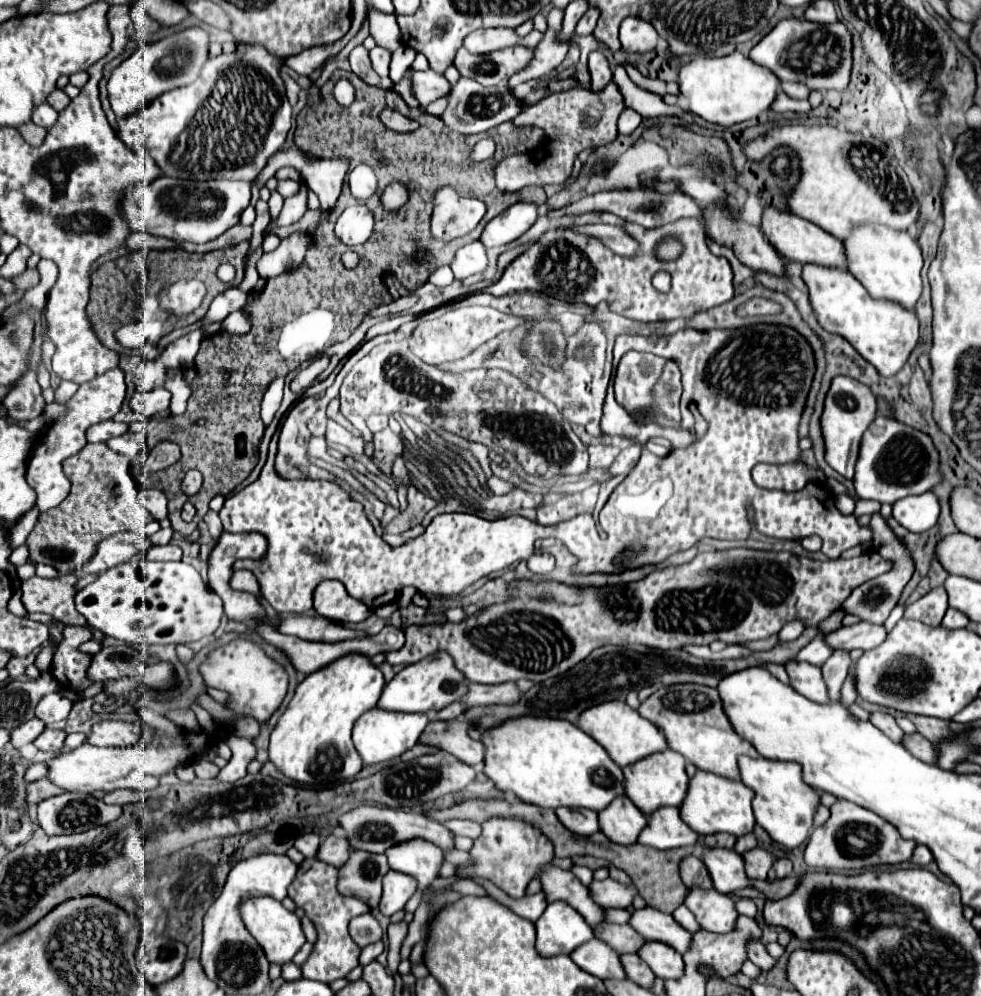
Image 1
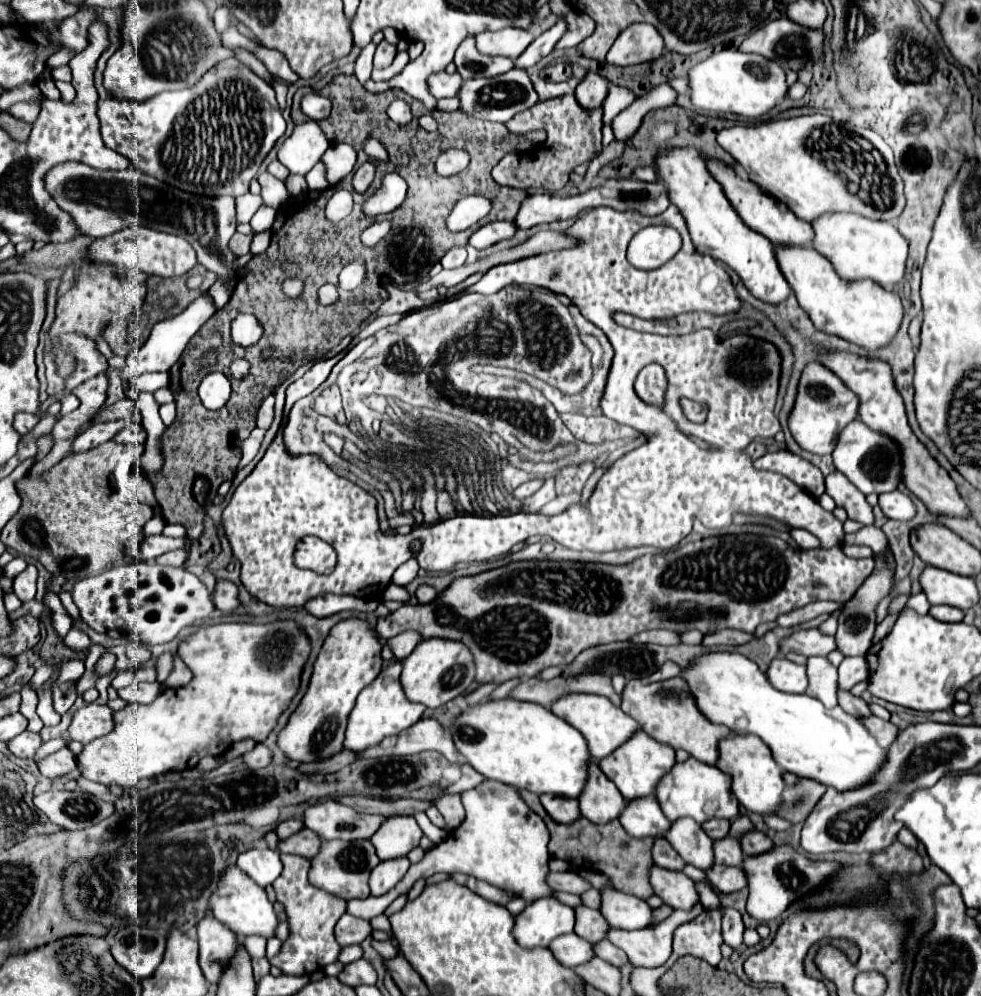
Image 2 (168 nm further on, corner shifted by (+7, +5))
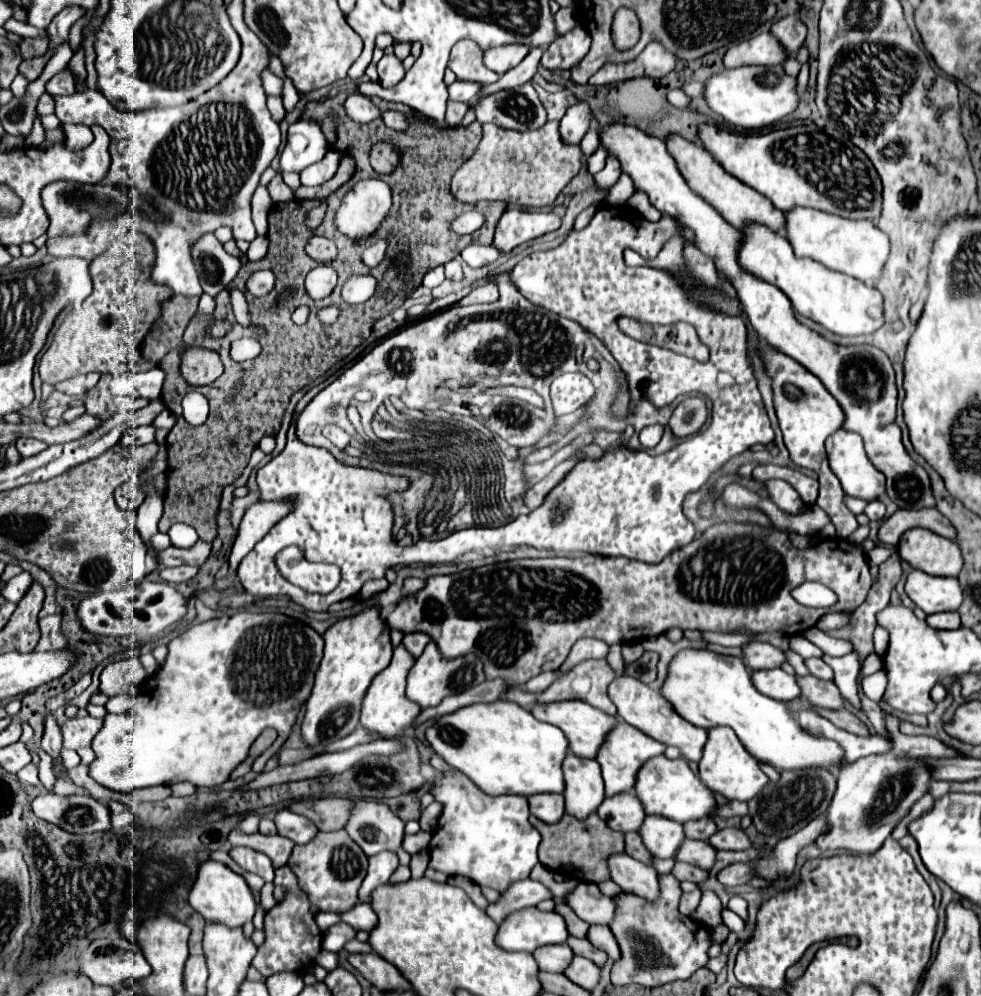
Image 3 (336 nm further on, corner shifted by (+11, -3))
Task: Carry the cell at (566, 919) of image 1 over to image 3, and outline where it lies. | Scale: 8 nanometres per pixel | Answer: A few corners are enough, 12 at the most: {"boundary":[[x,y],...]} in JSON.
{"boundary":[[522,908],[504,918],[496,944],[534,952],[568,940],[558,912]]}

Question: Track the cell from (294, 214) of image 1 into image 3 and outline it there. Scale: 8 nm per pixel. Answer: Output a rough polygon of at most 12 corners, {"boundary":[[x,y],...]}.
{"boundary":[[316,122],[288,128],[280,172],[302,172],[328,152]]}

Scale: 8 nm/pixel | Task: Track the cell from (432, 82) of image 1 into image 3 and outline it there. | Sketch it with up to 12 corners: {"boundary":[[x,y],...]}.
{"boundary":[[456,80],[448,86],[450,100],[470,102],[480,84]]}

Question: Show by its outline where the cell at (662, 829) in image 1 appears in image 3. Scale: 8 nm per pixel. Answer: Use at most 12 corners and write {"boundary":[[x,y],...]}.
{"boundary":[[634,792],[596,812],[616,832],[638,832],[646,814]]}

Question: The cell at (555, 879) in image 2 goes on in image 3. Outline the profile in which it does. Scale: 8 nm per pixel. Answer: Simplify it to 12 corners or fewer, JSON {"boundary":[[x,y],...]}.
{"boundary":[[540,882],[512,884],[486,914],[502,922],[510,912],[554,894]]}

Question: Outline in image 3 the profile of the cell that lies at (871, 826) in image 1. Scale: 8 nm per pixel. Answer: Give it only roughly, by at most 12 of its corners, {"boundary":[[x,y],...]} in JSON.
{"boundary":[[906,736],[838,774],[822,852],[874,854],[930,792],[928,760],[964,754]]}

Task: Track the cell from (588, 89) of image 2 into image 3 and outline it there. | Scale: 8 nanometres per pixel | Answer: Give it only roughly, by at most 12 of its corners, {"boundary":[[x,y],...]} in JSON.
{"boundary":[[576,100],[560,122],[564,142],[578,144],[594,116]]}

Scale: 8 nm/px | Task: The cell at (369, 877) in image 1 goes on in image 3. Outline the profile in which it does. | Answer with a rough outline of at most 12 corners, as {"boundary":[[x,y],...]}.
{"boundary":[[346,830],[296,846],[288,866],[322,912],[348,912],[368,856]]}

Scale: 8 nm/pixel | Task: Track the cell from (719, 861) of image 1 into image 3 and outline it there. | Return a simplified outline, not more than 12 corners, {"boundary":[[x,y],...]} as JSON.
{"boundary":[[646,816],[640,836],[656,858],[676,860],[684,826]]}

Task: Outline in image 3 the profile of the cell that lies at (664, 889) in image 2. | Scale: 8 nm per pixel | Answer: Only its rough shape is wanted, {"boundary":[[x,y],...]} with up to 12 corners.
{"boundary":[[628,854],[610,858],[624,892],[660,896],[658,872]]}

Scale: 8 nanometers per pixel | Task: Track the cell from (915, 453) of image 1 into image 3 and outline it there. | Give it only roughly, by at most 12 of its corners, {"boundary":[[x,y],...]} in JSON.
{"boundary":[[858,434],[826,440],[830,468],[848,496],[872,502],[884,476]]}

